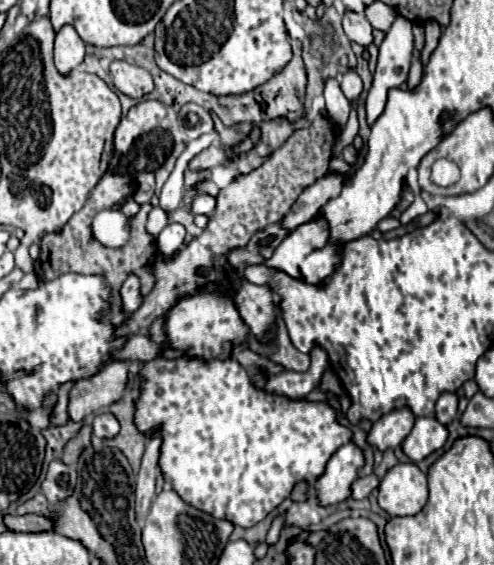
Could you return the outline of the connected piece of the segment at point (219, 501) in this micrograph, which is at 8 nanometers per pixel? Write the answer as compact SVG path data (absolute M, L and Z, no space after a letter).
M156 357L140 369L140 377L142 377L142 387L140 387L140 397L136 399L134 425L140 433L146 435L146 439L150 439L152 433L158 433L158 437L162 439L158 467L162 471L164 481L170 483L172 489L188 505L192 505L192 507L196 507L204 513L210 513L216 519L224 519L224 521L230 521L230 523L240 525L240 527L254 527L258 521L262 521L272 509L276 509L290 495L292 487L298 481L306 479L308 483L312 483L316 477L320 477L320 473L324 473L326 461L334 455L334 451L340 445L346 445L352 439L352 433L336 421L336 411L330 405L326 405L326 403L306 403L302 399L288 399L288 397L282 397L282 395L266 393L264 389L258 389L252 383L252 379L246 375L246 369L236 359L230 359L230 361L200 361L200 359L186 359L186 357L178 357L178 359Z

